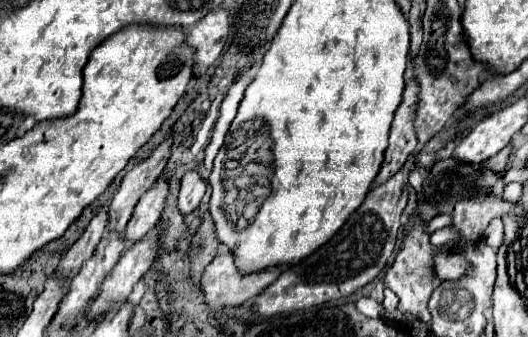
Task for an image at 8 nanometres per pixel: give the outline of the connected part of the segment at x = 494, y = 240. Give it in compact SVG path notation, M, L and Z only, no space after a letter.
M495 219L495 221L491 223L491 227L487 227L485 241L487 241L493 249L499 249L499 247L503 245L503 221L501 221L501 219Z

